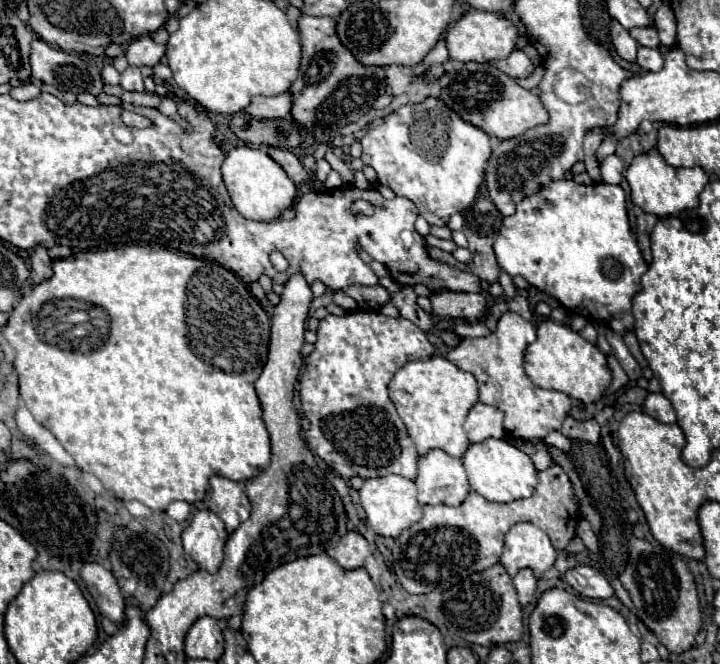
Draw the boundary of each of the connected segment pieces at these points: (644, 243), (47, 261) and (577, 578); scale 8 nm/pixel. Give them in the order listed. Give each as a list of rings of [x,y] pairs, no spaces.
[[[640,214],[638,220],[636,220],[636,238],[638,238],[638,246],[642,250],[642,256],[646,262],[652,260],[652,254],[650,254],[650,234],[656,226],[658,218],[652,216],[652,214]]]
[[[36,246],[30,254],[30,268],[34,282],[42,282],[52,276],[52,258],[44,246]]]
[[[576,566],[566,572],[564,580],[582,596],[592,600],[604,600],[614,596],[614,590],[610,582],[604,578],[602,572],[598,572],[592,566]]]

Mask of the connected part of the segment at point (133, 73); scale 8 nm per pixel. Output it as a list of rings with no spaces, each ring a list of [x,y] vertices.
[[[128,66],[128,68],[122,72],[122,82],[120,82],[120,86],[122,86],[124,90],[130,90],[130,92],[144,92],[140,68]]]

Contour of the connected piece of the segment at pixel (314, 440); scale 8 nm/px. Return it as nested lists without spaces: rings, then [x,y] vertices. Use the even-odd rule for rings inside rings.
[[[356,310],[346,316],[328,314],[320,320],[316,336],[318,340],[314,344],[314,352],[306,356],[306,366],[300,376],[300,402],[306,418],[310,420],[310,428],[306,432],[310,450],[346,480],[352,476],[376,478],[386,474],[398,474],[414,480],[418,454],[404,422],[388,398],[388,382],[404,364],[432,358],[434,346],[428,342],[426,332],[402,316],[390,318],[378,310]]]

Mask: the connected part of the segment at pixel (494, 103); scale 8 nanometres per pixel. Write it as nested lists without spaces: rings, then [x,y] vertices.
[[[466,62],[462,68],[454,70],[454,74],[444,74],[438,78],[440,94],[438,98],[464,122],[470,122],[472,126],[484,130],[490,138],[496,140],[510,140],[520,138],[530,128],[536,128],[540,124],[548,122],[548,112],[542,106],[540,98],[528,92],[526,88],[518,86],[516,80],[512,80],[508,74],[500,72],[492,64],[476,64]]]

